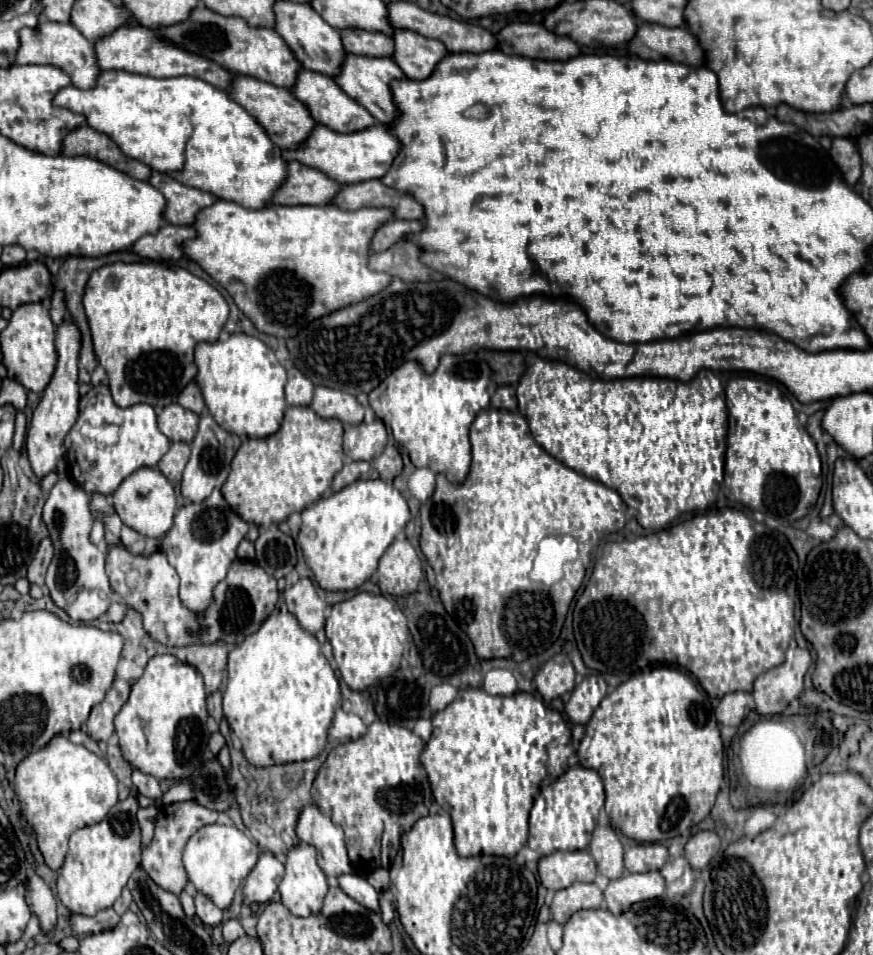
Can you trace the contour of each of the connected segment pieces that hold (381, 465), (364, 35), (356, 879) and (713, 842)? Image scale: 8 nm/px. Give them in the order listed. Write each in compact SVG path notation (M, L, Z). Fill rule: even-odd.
M387 446L385 452L383 452L371 466L377 470L377 474L379 474L381 480L385 480L385 482L393 482L393 478L399 476L401 470L403 470L401 454L397 452L395 446Z
M341 30L341 38L345 50L355 56L369 56L369 58L391 58L395 52L395 44L389 36L381 32L367 32L367 30Z
M343 874L343 876L339 876L339 886L355 902L363 904L365 908L371 908L371 912L381 912L379 892L367 882L367 878L363 878L359 874Z
M701 830L685 844L685 858L695 872L701 872L719 852L719 836L711 830Z

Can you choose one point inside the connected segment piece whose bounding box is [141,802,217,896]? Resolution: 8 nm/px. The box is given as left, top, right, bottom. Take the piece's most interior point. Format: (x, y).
(176, 823)

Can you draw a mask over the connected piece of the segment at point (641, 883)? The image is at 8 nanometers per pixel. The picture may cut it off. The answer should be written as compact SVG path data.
M645 872L645 874L625 874L617 880L611 880L609 886L603 890L605 906L613 914L627 912L627 908L635 902L651 900L661 896L665 890L665 880L659 872Z

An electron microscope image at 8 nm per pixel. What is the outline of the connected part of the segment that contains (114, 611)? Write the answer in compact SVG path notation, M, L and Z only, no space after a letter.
M115 602L115 604L111 604L109 610L107 610L107 620L109 620L109 622L121 622L125 614L127 614L127 606Z

